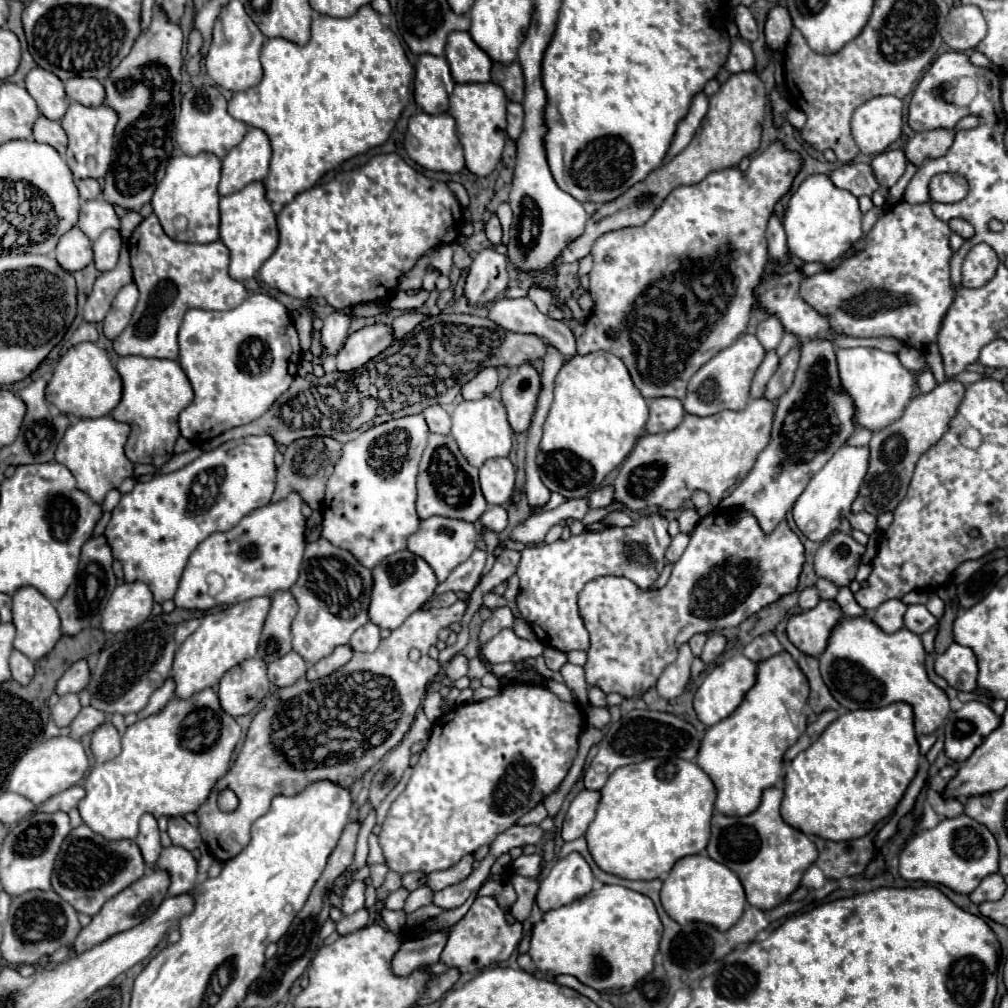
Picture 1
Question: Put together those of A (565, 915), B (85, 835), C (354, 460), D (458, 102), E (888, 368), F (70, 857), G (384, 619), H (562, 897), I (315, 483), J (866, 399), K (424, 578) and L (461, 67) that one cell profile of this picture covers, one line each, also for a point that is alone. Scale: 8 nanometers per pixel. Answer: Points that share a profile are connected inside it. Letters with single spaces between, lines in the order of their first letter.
A
B F
C
D
E J
G K
H
I
L

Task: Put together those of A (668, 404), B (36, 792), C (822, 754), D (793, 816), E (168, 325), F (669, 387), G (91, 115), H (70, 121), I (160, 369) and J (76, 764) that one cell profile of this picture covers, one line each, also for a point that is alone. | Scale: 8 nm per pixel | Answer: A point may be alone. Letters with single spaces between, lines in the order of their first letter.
A
B J
C D
E
F
G H
I

